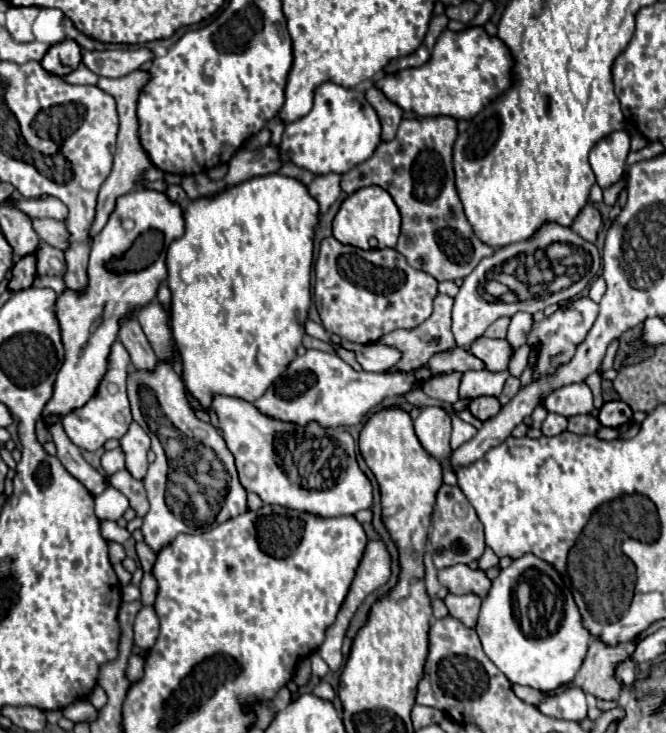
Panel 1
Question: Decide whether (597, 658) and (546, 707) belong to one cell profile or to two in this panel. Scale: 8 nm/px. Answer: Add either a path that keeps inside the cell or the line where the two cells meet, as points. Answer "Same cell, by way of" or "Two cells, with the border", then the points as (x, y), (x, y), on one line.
Two cells, with the border (548, 696), (558, 695), (558, 693), (562, 693), (568, 687), (580, 687), (587, 694)

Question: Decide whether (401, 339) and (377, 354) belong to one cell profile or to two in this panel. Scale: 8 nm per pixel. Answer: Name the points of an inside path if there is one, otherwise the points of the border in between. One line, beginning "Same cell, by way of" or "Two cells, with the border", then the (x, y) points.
Two cells, with the border (380, 342), (389, 345), (390, 347), (396, 347), (396, 349), (399, 349), (401, 351), (402, 360), (391, 370), (391, 372)

